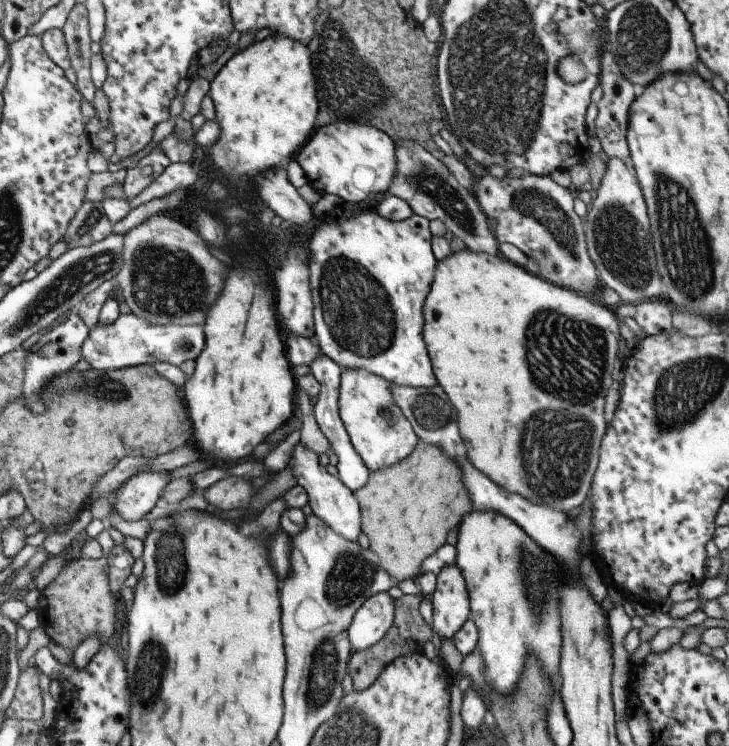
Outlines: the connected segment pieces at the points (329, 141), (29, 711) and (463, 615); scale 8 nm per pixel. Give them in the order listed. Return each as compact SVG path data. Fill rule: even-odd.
M335 122L333 126L329 124L313 130L295 160L305 172L306 184L313 190L336 196L355 207L373 198L373 194L385 194L395 176L393 141L378 128L359 122Z
M29 666L19 672L13 698L6 708L7 717L41 722L43 703L37 678L38 671L35 666Z
M457 564L443 566L436 574L431 602L431 628L439 638L452 638L469 618L469 596Z

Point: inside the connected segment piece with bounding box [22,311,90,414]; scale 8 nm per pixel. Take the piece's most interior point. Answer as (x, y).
(58, 350)

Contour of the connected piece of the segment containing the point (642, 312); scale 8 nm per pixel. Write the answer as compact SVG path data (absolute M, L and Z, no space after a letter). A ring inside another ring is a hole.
M654 299L639 304L619 304L613 312L619 319L629 317L635 320L640 330L648 336L672 329L671 309L664 301Z

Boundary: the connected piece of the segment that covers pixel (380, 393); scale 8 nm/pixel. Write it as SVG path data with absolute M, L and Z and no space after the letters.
M344 368L339 374L337 412L349 444L369 472L403 460L418 442L417 435L391 396L389 382L363 368Z

